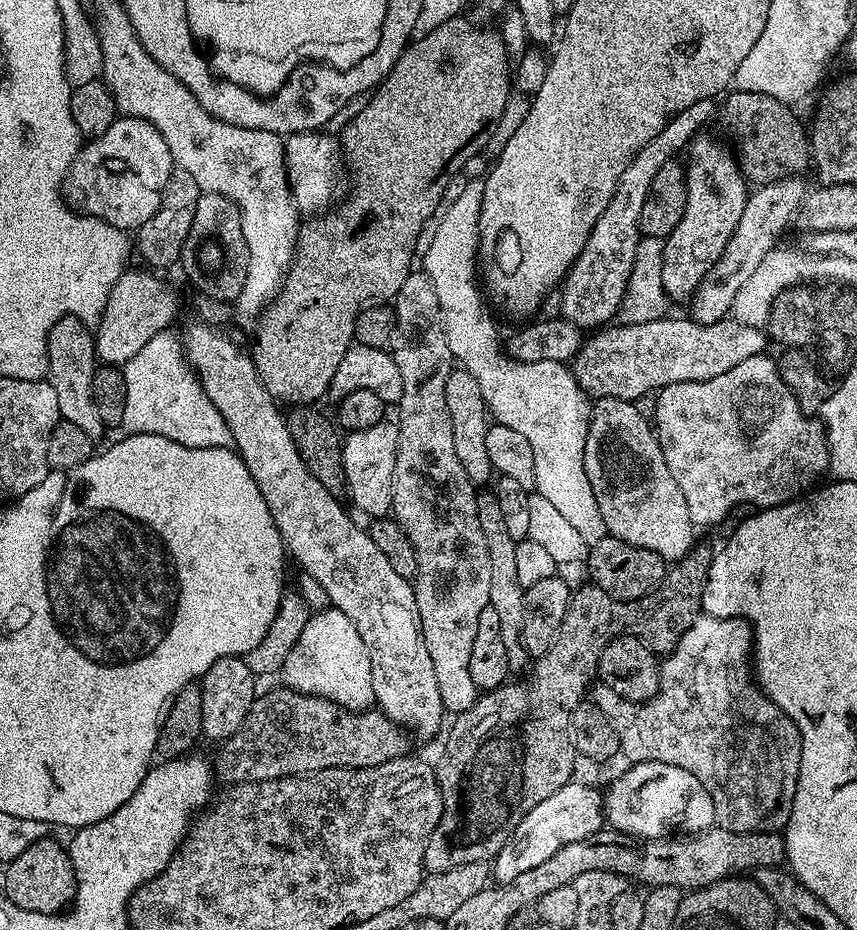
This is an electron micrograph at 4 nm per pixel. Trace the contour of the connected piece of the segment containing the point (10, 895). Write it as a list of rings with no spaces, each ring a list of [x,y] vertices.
[[[53,838],[34,842],[18,854],[18,858],[7,861],[4,872],[2,895],[23,912],[38,914],[62,913],[72,904],[76,892],[76,871],[72,865],[72,853]]]

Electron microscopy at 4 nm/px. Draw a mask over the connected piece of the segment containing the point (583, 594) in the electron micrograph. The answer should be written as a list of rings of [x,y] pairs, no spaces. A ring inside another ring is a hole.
[[[693,543],[692,549],[681,560],[675,561],[673,568],[676,569],[667,573],[662,587],[651,596],[643,596],[641,600],[616,600],[591,582],[585,582],[580,589],[577,587],[568,599],[562,626],[550,650],[546,650],[546,654],[531,665],[527,673],[528,680],[521,684],[505,682],[492,692],[483,693],[476,699],[474,706],[465,708],[453,719],[456,721],[452,729],[451,724],[447,729],[448,741],[444,744],[440,764],[435,765],[436,784],[442,794],[444,809],[426,846],[424,866],[429,873],[445,872],[470,862],[491,861],[498,850],[506,846],[518,822],[522,822],[522,818],[526,818],[526,814],[530,814],[538,802],[550,798],[554,790],[562,790],[562,786],[570,783],[578,761],[576,746],[570,735],[572,712],[582,703],[597,679],[602,650],[606,650],[608,643],[619,636],[635,636],[657,654],[671,652],[684,633],[684,616],[692,618],[697,615],[700,591],[706,586],[713,555],[714,548],[710,545]]]

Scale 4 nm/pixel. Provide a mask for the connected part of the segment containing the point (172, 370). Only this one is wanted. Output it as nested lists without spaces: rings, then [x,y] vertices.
[[[165,330],[154,334],[122,371],[126,382],[125,433],[154,434],[191,448],[227,448],[232,444],[230,430],[202,390],[200,377],[192,371],[177,333],[175,336],[172,330]]]

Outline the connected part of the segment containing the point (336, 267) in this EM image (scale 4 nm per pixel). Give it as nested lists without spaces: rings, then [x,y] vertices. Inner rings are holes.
[[[461,14],[450,18],[450,22],[442,22],[442,26],[430,30],[430,34],[415,37],[404,49],[398,62],[394,62],[394,70],[390,70],[390,74],[386,74],[386,78],[380,83],[379,88],[375,89],[363,101],[365,104],[353,114],[352,121],[344,128],[344,133],[338,136],[347,175],[349,177],[352,175],[352,193],[344,201],[341,199],[331,210],[309,219],[312,220],[309,224],[301,223],[299,225],[292,265],[288,267],[284,282],[276,291],[276,296],[260,313],[258,323],[255,325],[255,328],[257,327],[256,341],[253,342],[252,348],[250,347],[250,355],[262,386],[272,395],[273,400],[281,405],[288,404],[287,406],[312,406],[320,402],[316,400],[322,399],[324,395],[326,397],[329,395],[334,370],[338,370],[338,362],[342,362],[346,350],[351,348],[354,343],[356,315],[373,302],[395,301],[398,290],[402,290],[402,282],[406,282],[408,273],[414,268],[412,260],[414,261],[418,242],[418,230],[422,230],[426,218],[436,215],[436,207],[442,198],[442,190],[446,190],[450,178],[461,175],[465,171],[464,163],[483,153],[484,147],[490,141],[491,134],[498,126],[498,120],[502,117],[502,112],[510,97],[508,84],[510,88],[510,60],[508,64],[508,48],[504,45],[503,38],[494,29],[483,28],[482,25],[475,24],[468,14]]]

